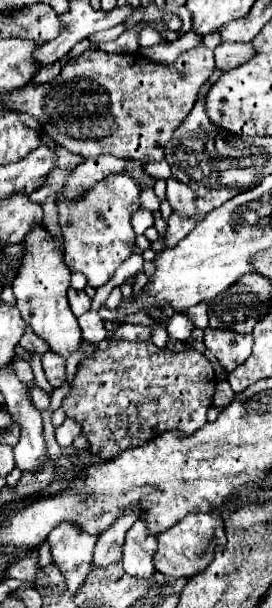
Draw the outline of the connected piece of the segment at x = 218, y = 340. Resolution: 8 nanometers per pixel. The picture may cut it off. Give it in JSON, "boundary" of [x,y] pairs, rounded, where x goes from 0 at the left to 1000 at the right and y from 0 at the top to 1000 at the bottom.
{"boundary":[[[754,539],[754,569],[790,582],[798,595],[827,612],[857,612],[879,599],[908,592],[930,572],[923,549],[871,549],[813,539]]]}

